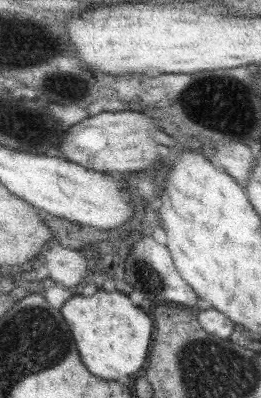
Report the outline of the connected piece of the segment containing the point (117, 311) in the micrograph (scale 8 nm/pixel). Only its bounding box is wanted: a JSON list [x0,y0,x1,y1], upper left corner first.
[61,289,155,380]

